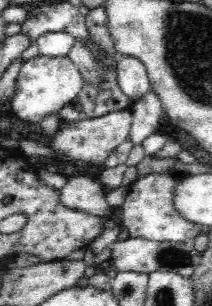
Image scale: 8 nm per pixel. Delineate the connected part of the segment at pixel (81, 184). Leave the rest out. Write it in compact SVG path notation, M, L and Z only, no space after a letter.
M76 175L68 178L66 184L57 191L59 202L66 209L89 213L103 220L118 214L118 210L107 202L105 188L96 179Z

